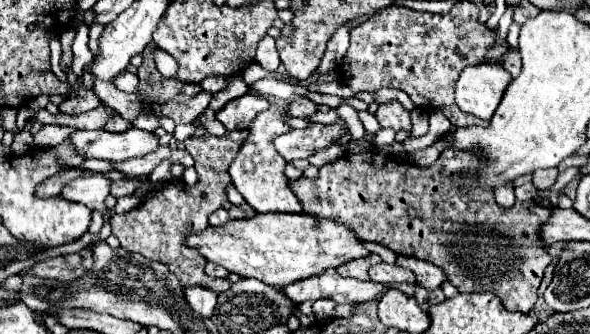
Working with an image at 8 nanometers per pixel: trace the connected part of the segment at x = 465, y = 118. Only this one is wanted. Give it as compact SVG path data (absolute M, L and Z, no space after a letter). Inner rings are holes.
M456 104L452 106L444 106L440 108L444 112L444 116L454 124L454 126L488 126L488 120L482 120L482 118L476 118L472 114L466 114L462 112Z

